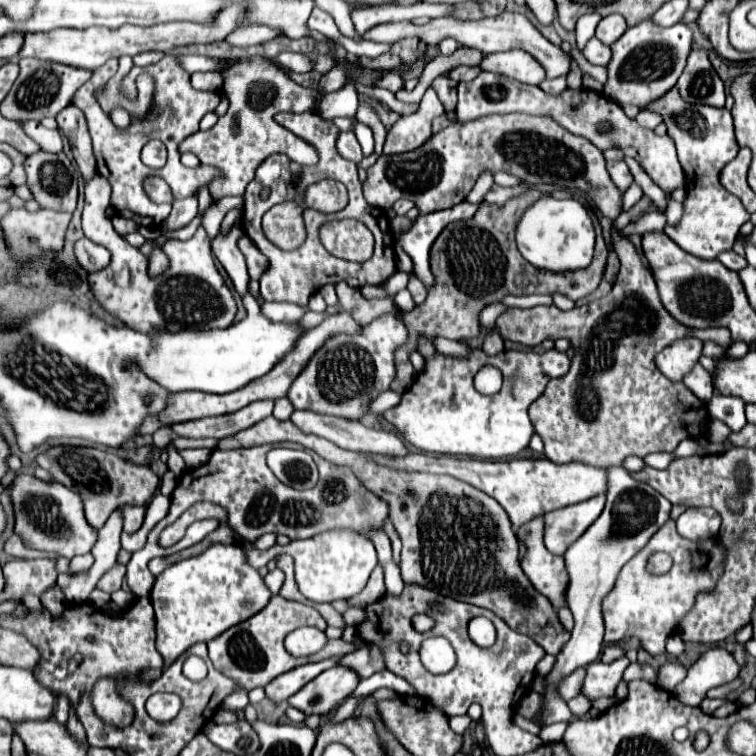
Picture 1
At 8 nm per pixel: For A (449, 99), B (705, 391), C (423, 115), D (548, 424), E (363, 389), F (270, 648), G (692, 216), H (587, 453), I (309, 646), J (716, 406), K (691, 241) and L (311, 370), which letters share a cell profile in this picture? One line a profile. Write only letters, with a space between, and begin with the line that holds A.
A
B
C
D H
E L
F
G K
I
J

